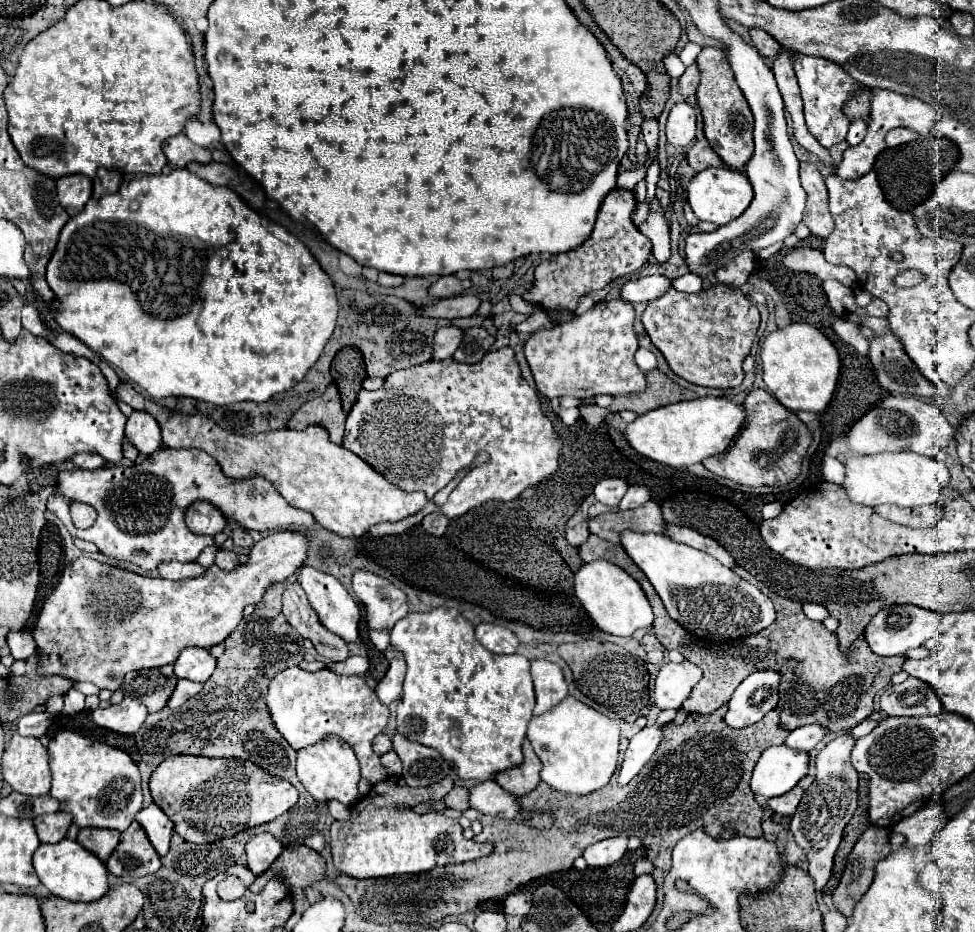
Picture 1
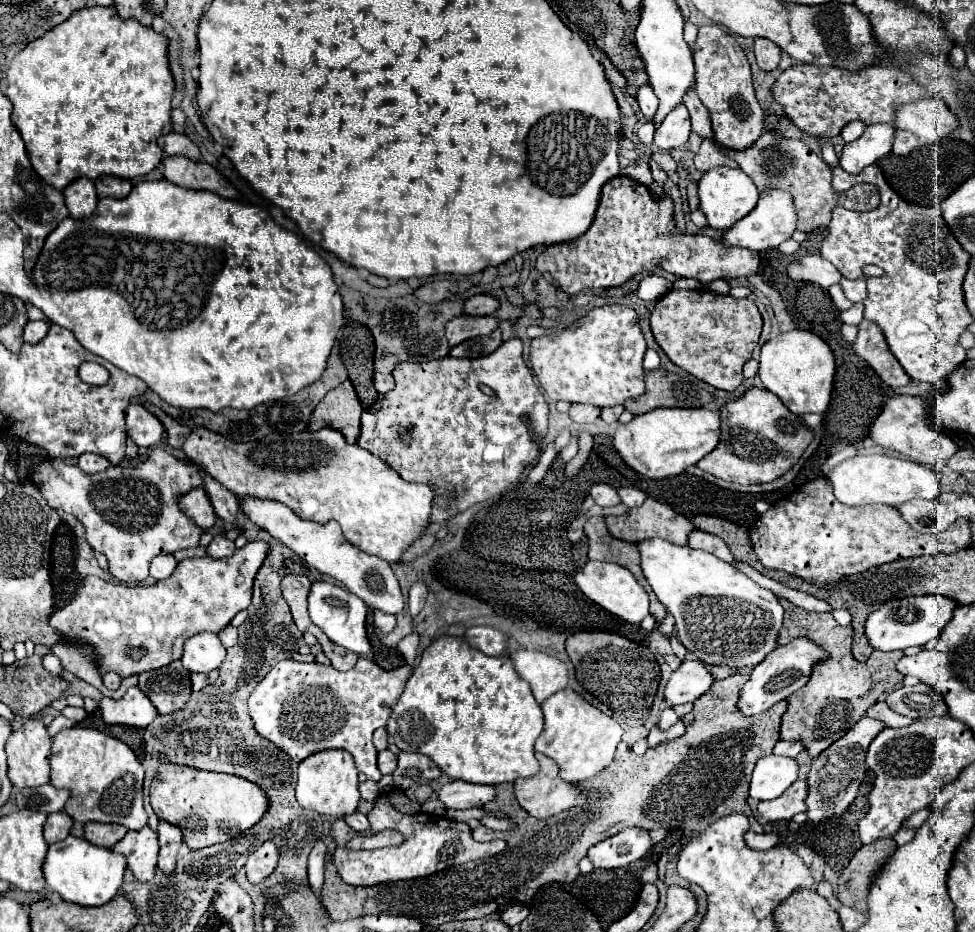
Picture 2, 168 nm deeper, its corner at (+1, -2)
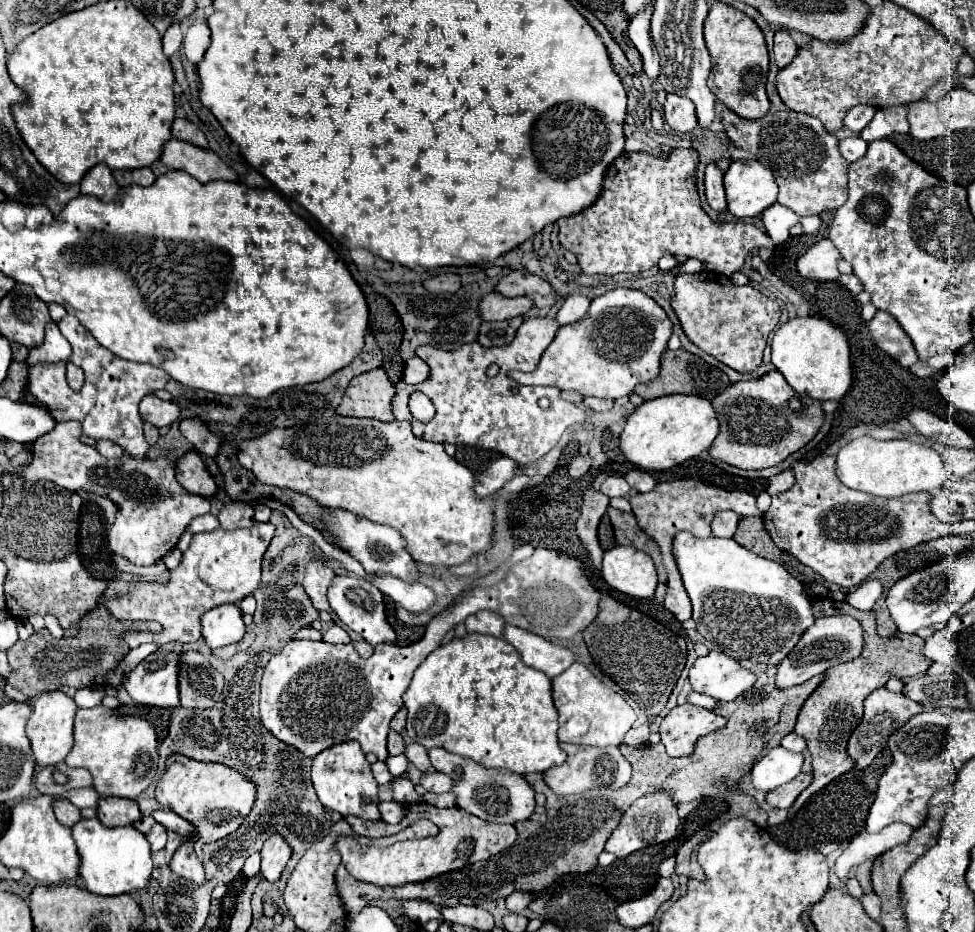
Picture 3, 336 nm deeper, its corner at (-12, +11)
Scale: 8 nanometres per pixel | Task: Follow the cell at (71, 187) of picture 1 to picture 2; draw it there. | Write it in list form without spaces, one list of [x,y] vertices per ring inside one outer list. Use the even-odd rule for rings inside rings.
[[[80,177],[66,187],[64,199],[66,199],[66,207],[70,211],[70,217],[74,217],[74,219],[90,217],[96,209],[96,203],[98,203],[94,183],[86,177]]]

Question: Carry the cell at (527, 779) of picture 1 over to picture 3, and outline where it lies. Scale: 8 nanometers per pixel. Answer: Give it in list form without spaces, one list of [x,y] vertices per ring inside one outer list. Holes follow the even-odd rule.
[[[563,744],[567,752],[567,762],[559,768],[551,768],[545,772],[545,782],[551,786],[555,794],[581,794],[591,788],[621,788],[631,778],[631,766],[621,754],[619,746],[609,748],[595,748],[595,746],[577,746],[577,744]]]

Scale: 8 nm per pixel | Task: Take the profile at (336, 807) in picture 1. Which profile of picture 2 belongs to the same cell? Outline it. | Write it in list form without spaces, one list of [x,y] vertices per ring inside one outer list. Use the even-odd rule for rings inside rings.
[[[356,811],[356,813],[350,813],[350,815],[344,815],[342,819],[346,821],[346,825],[350,825],[354,831],[360,831],[360,833],[362,833],[362,831],[368,831],[368,827],[370,827],[366,815],[362,815],[362,813],[358,813],[358,811]]]

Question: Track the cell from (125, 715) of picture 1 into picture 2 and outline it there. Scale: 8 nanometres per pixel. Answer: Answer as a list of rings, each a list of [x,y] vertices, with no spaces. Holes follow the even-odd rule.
[[[130,687],[118,701],[104,697],[100,701],[100,715],[108,725],[128,725],[144,729],[158,717],[158,711],[138,687]]]

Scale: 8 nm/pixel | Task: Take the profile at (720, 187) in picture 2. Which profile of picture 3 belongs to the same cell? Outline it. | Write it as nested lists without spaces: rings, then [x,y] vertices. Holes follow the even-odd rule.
[[[733,160],[725,172],[727,210],[737,218],[755,218],[777,202],[777,182],[757,160]]]

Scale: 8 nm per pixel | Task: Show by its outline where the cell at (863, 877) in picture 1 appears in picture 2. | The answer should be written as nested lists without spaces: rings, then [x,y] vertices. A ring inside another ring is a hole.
[[[878,839],[876,843],[862,845],[840,875],[840,885],[836,889],[838,901],[866,913],[866,897],[874,875],[884,867],[894,851],[896,843],[892,839]]]

